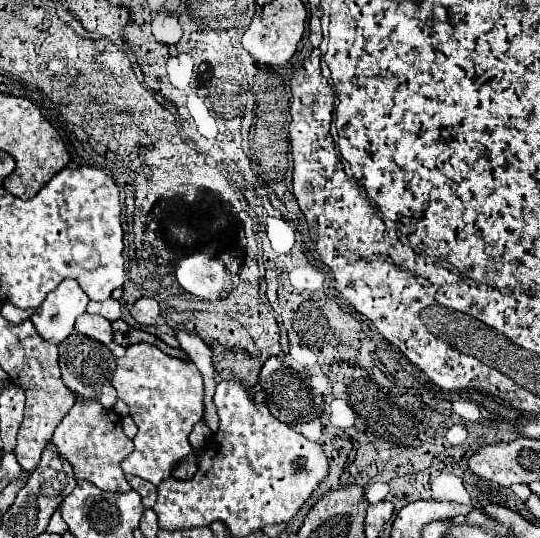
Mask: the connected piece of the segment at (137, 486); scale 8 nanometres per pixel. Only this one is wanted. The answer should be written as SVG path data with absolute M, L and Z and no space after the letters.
M127 476L127 480L129 480L131 488L141 494L141 500L143 500L145 508L153 508L155 500L157 500L157 486L139 478L139 476Z

